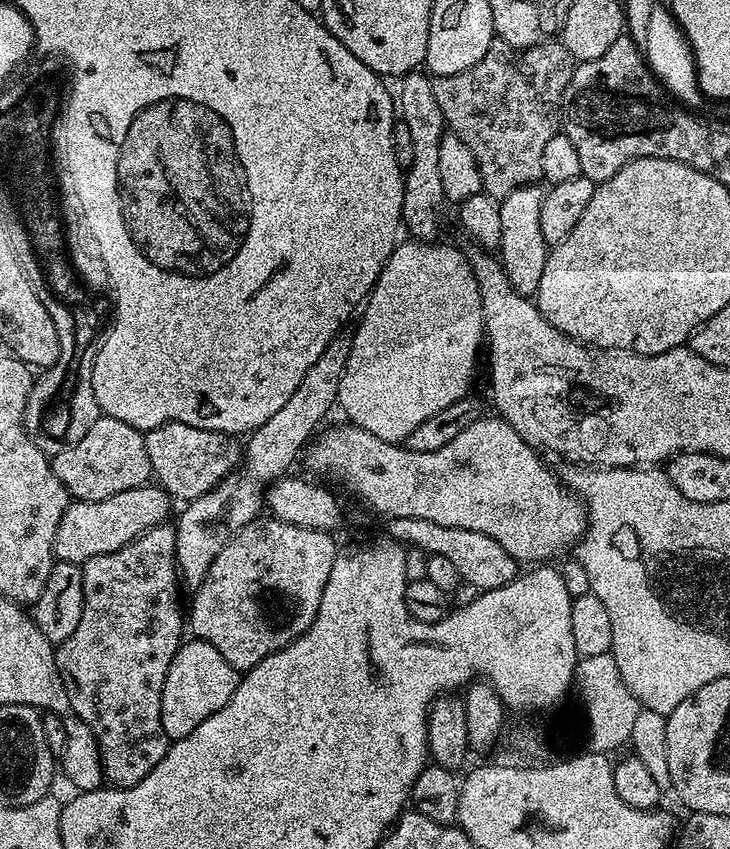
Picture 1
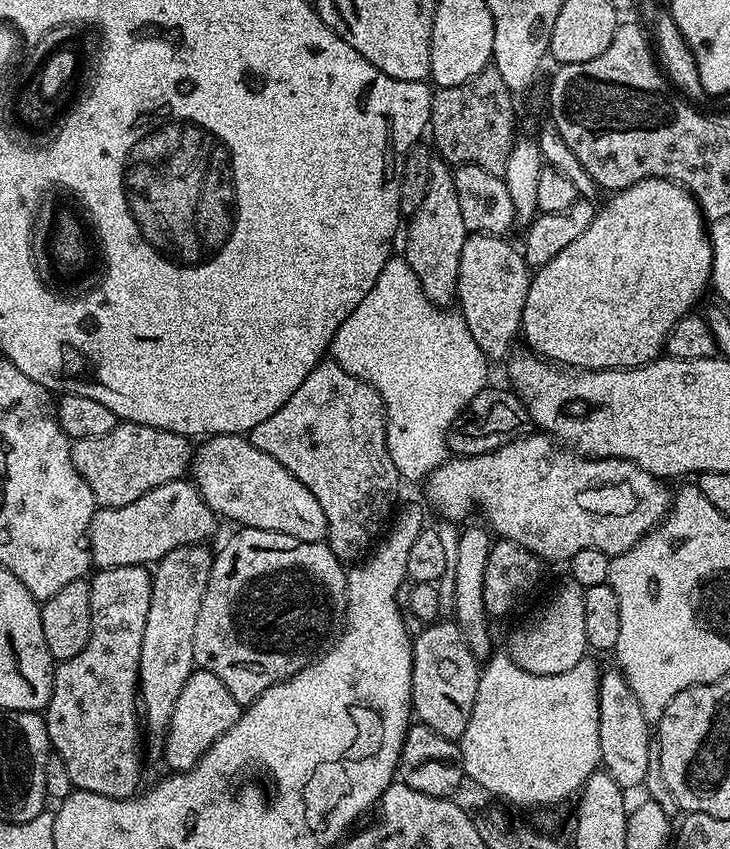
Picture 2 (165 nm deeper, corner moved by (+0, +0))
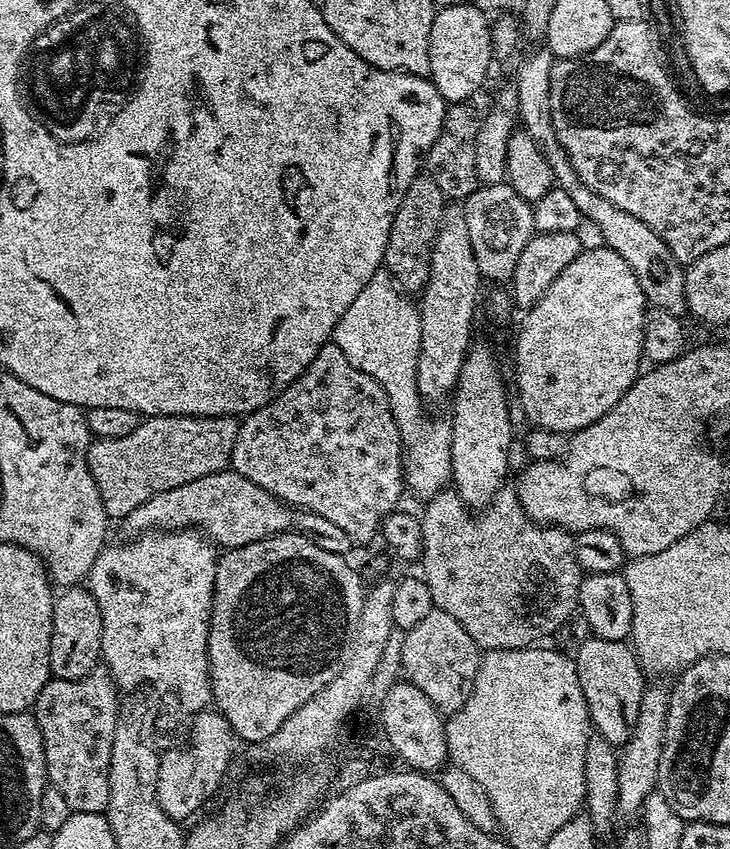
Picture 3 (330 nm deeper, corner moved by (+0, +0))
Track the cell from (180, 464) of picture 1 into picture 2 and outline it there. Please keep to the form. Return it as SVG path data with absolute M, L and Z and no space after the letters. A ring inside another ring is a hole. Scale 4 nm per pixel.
M243 435L209 436L203 441L201 448L197 447L192 453L190 465L190 479L202 498L211 506L217 517L233 520L236 526L270 530L278 534L290 534L290 538L298 538L302 542L321 543L328 535L326 514L322 514L322 506L318 506L318 498L282 466L270 454L262 454L258 446L252 444L251 439Z

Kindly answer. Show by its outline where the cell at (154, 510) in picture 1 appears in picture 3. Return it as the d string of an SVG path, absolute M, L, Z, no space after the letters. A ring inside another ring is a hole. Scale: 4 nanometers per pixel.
M231 470L206 474L206 478L194 478L194 482L174 486L174 490L162 490L162 494L146 498L142 506L130 510L122 521L122 527L128 534L178 532L182 528L190 528L207 536L213 545L224 550L262 542L289 531L293 524L294 512L289 505L262 490L262 486L254 486L250 478L242 478L242 474Z

